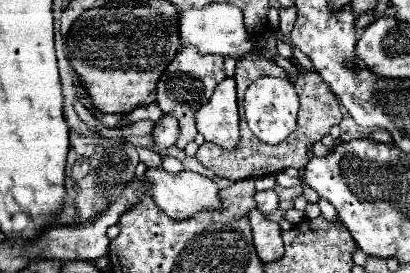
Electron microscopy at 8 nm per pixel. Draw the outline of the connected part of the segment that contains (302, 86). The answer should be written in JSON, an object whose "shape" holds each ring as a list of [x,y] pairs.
{"shape":[[[304,70],[302,76],[296,82],[296,90],[300,96],[300,104],[302,104],[302,112],[300,112],[300,128],[290,136],[290,140],[280,142],[276,146],[270,146],[266,142],[260,142],[248,128],[244,112],[240,110],[240,144],[236,150],[224,150],[220,146],[214,146],[210,142],[204,142],[196,156],[202,156],[202,164],[206,168],[210,168],[216,176],[228,178],[228,180],[244,180],[244,178],[260,178],[266,174],[278,174],[284,168],[304,168],[306,162],[310,160],[308,156],[308,148],[316,142],[320,142],[322,136],[326,136],[330,132],[330,128],[334,124],[340,124],[342,120],[342,112],[340,106],[336,102],[336,96],[330,92],[330,88],[326,88],[326,82],[318,76],[318,72],[308,72]]]}

